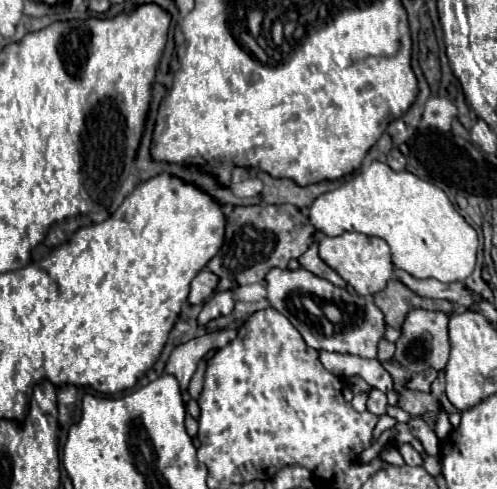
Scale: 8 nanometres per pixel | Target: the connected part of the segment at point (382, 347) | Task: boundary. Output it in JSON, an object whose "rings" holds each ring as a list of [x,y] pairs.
{"rings":[[[379,340],[379,360],[381,362],[387,362],[387,360],[391,360],[393,358],[393,352],[395,352],[395,344],[393,342],[387,342],[387,340]]]}

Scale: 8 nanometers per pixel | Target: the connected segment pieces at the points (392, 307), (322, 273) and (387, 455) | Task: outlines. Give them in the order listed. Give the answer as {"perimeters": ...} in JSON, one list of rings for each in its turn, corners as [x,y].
{"perimeters":[[[[389,280],[389,284],[373,294],[373,302],[377,304],[377,308],[383,312],[385,316],[385,324],[399,330],[405,314],[411,308],[425,308],[425,310],[443,310],[443,312],[451,312],[455,308],[453,302],[449,300],[429,300],[429,298],[421,298],[417,294],[413,294],[407,286],[403,286],[397,280]]],[[[315,242],[309,246],[309,250],[307,250],[303,256],[299,256],[299,264],[301,264],[305,270],[309,270],[311,274],[315,274],[315,276],[319,276],[319,278],[325,278],[325,280],[333,282],[333,284],[339,286],[339,288],[347,288],[347,282],[319,258],[319,254],[317,254],[317,244],[315,244]]],[[[385,446],[385,448],[381,448],[379,458],[381,458],[383,462],[387,462],[387,464],[397,464],[397,466],[403,466],[403,464],[405,464],[403,458],[401,458],[401,454],[399,454],[399,450],[397,450],[395,446]]]]}

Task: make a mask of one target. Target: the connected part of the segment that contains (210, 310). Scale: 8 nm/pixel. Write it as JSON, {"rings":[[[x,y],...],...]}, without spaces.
{"rings":[[[217,292],[215,296],[211,296],[211,298],[205,302],[203,310],[199,312],[199,316],[197,316],[199,326],[205,326],[205,324],[207,324],[209,320],[213,320],[213,318],[231,314],[233,306],[235,306],[235,302],[233,302],[233,294],[231,294],[231,292]]]}

